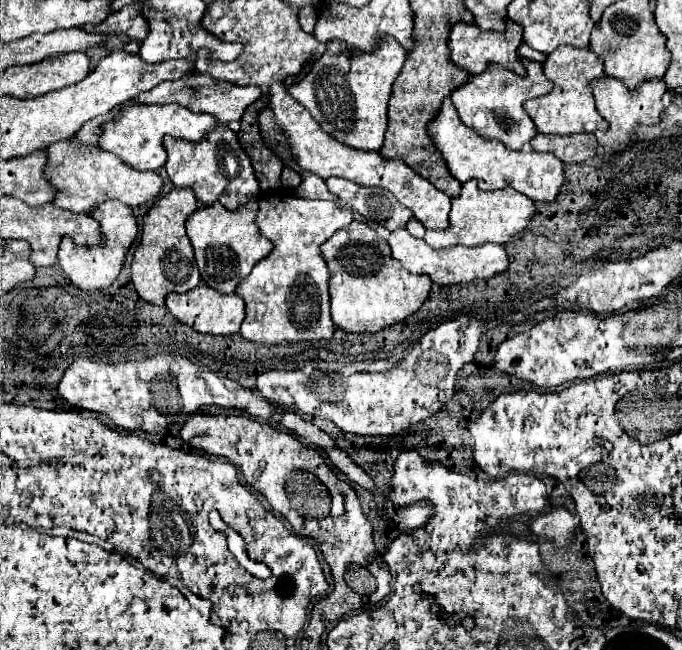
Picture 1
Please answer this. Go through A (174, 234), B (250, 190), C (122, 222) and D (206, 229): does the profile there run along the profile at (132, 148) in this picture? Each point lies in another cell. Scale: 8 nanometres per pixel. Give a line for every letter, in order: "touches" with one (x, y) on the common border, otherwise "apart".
A: apart
B: touches (182, 139)
C: apart
D: apart

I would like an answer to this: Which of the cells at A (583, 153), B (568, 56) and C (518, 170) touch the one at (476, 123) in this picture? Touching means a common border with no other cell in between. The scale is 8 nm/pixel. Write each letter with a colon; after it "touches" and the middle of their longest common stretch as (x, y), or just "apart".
A: touches (531, 139)
B: touches (538, 97)
C: touches (479, 134)

